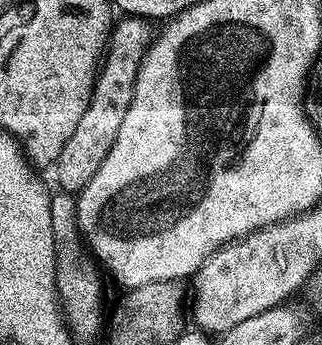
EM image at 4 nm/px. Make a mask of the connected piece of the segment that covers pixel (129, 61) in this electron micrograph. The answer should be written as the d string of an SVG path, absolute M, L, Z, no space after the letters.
M122 17L119 23L117 20L111 26L110 38L106 40L104 58L98 68L88 109L84 109L84 117L80 117L72 137L68 137L56 164L57 186L61 190L71 193L83 191L88 181L96 177L96 169L104 165L104 157L108 157L108 149L112 149L116 141L116 133L120 133L124 113L128 113L128 105L132 105L138 70L156 38L155 29L150 27L153 27L151 20L141 17Z

